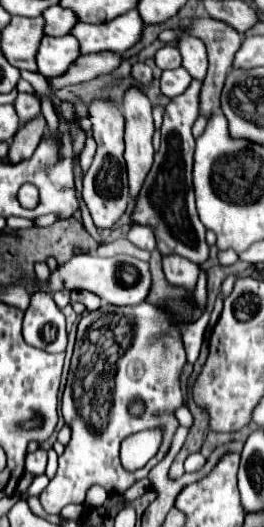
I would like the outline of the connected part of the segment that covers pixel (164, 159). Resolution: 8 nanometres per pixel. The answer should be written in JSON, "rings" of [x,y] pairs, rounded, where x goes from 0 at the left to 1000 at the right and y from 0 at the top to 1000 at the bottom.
{"rings":[[[731,152],[723,163],[686,182],[640,190],[640,197],[625,201],[610,239],[610,281],[587,288],[580,315],[511,376],[511,395],[496,402],[504,425],[564,429],[587,440],[595,467],[663,467],[655,478],[723,497],[777,497],[792,490],[777,429],[761,425],[739,398],[739,368],[723,345],[739,281],[723,239],[754,220],[754,171],[761,156]]]}

